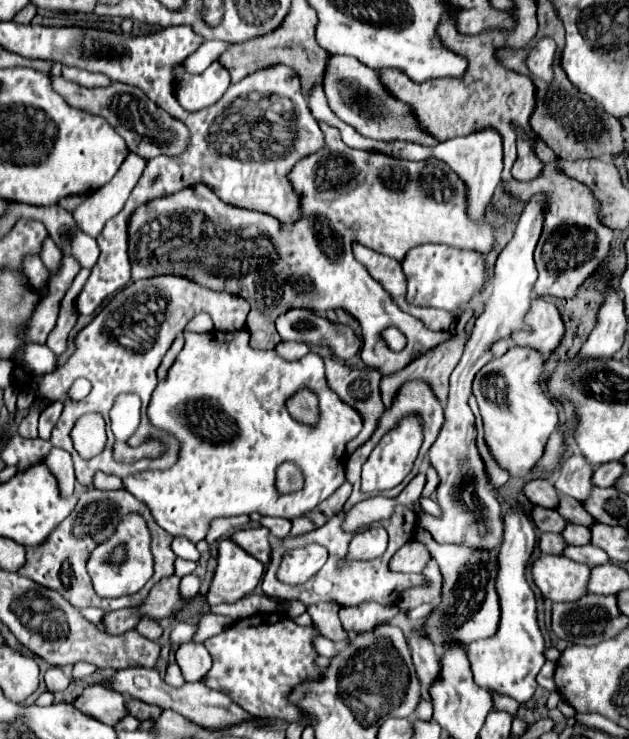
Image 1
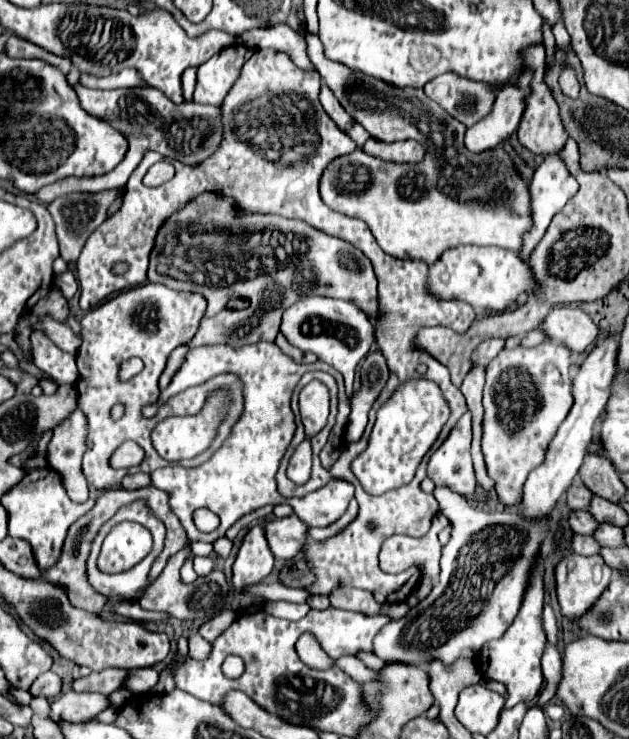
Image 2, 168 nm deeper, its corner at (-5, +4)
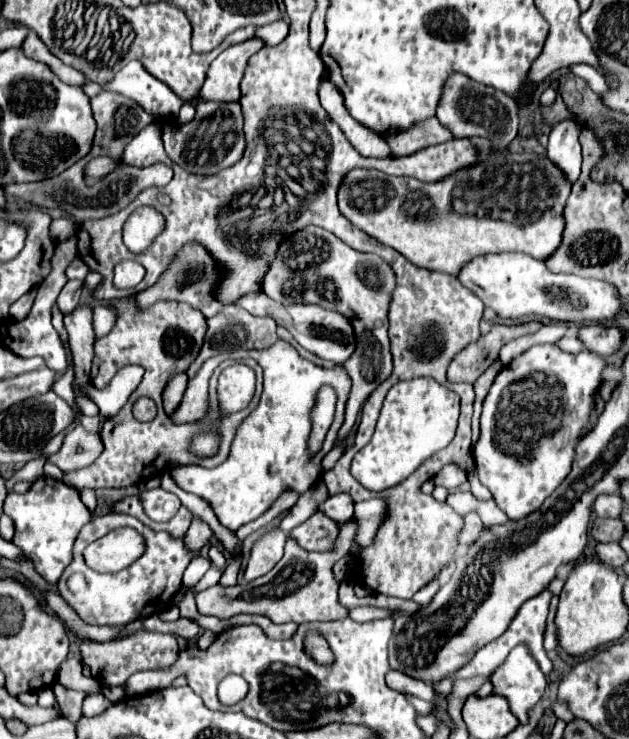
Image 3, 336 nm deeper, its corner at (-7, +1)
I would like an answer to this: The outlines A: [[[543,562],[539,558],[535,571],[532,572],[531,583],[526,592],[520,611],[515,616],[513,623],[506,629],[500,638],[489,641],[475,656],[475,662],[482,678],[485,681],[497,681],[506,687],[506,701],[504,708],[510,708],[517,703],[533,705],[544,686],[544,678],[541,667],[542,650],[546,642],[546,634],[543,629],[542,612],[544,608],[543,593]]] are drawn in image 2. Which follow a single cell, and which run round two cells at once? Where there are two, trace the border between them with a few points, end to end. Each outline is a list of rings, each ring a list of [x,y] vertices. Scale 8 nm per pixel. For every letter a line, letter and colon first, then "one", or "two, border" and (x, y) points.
A: one

